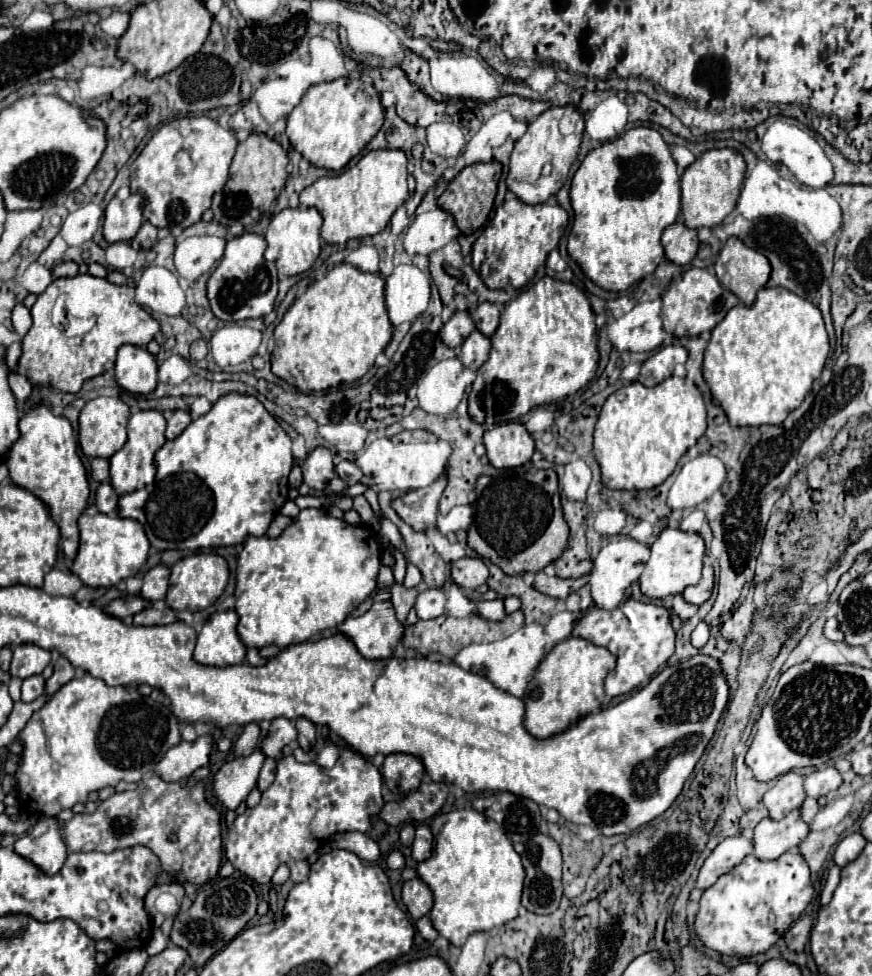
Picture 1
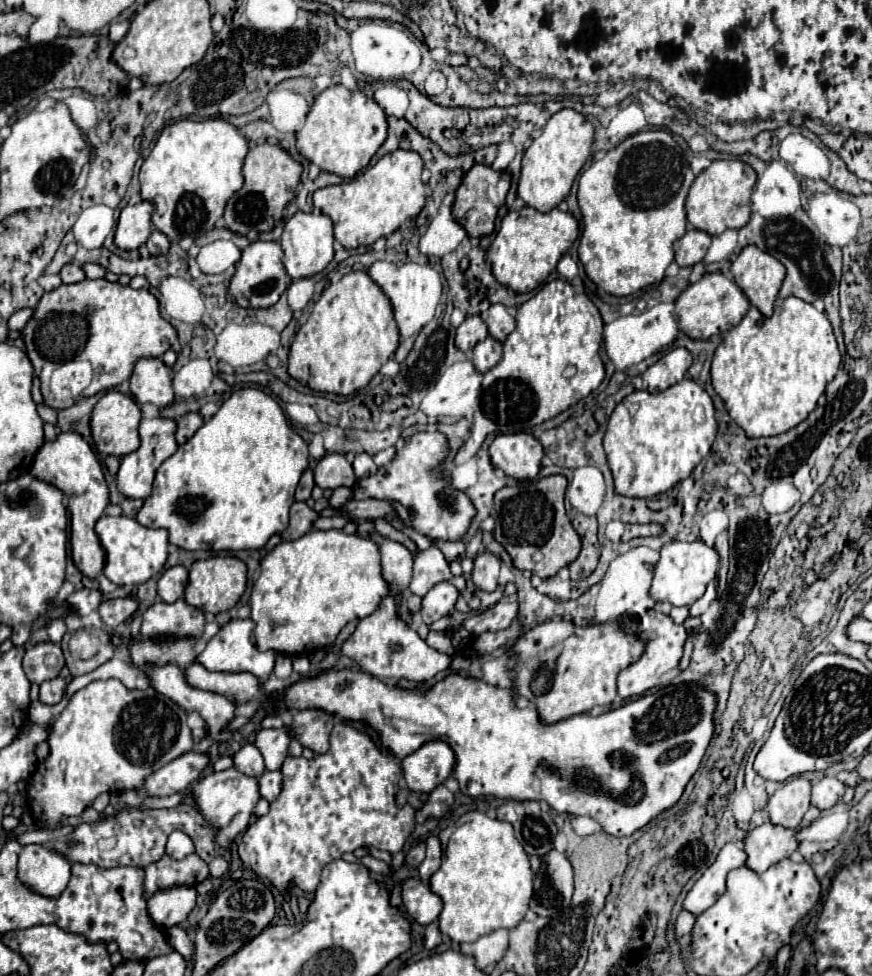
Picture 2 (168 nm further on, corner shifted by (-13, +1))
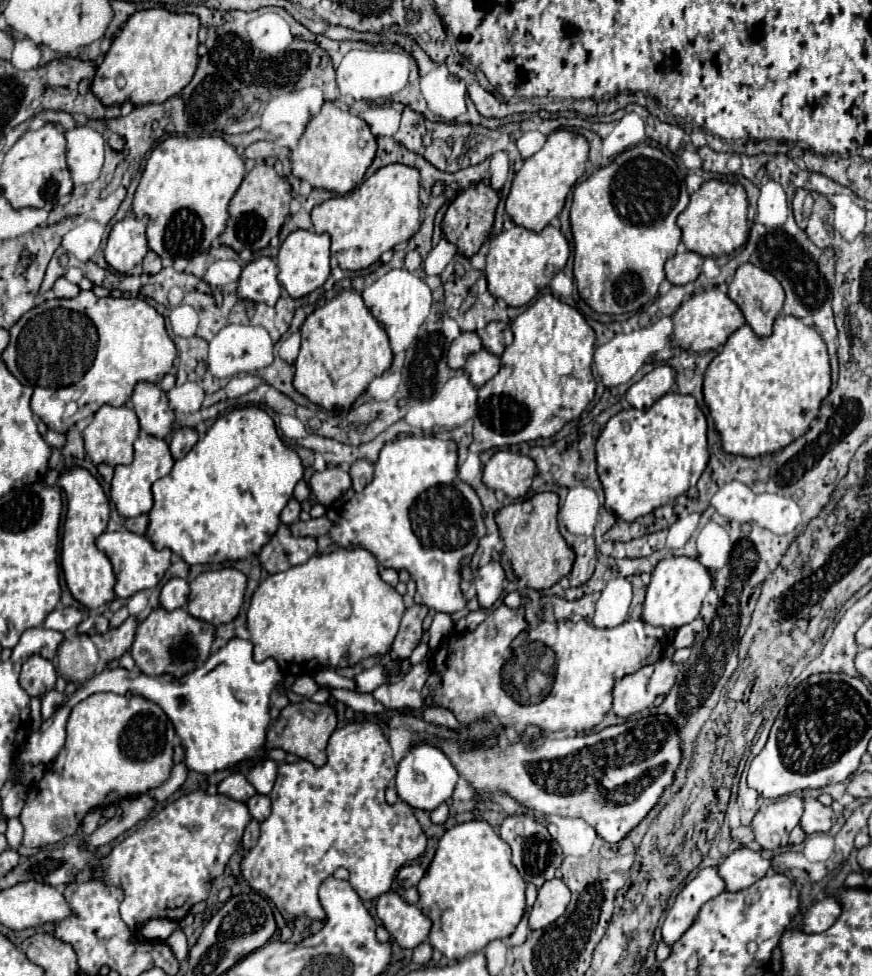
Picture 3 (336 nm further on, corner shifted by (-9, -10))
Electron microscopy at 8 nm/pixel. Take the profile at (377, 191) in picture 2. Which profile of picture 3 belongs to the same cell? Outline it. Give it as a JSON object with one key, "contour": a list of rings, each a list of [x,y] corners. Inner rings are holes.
{"contour":[[[388,164],[388,166],[380,168],[378,172],[374,172],[368,180],[364,180],[362,186],[358,186],[356,190],[318,204],[312,210],[312,224],[318,234],[322,234],[322,232],[330,234],[330,238],[332,238],[330,250],[342,270],[362,270],[362,268],[368,268],[370,264],[374,264],[382,252],[392,250],[398,242],[406,242],[408,238],[412,238],[418,232],[418,228],[420,228],[418,192],[420,192],[420,176],[418,176],[416,168],[410,168],[406,164]]]}

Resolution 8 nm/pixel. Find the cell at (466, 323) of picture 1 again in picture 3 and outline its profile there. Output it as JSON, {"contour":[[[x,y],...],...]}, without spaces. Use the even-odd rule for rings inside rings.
{"contour":[[[462,332],[448,350],[448,366],[450,368],[462,368],[466,358],[482,348],[482,340],[476,332]]]}

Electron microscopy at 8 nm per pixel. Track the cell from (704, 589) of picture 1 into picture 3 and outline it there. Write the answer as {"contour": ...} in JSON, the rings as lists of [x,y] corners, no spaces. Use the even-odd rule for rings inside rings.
{"contour":[[[698,616],[694,622],[684,624],[682,628],[678,628],[678,632],[676,632],[676,636],[674,636],[674,642],[672,642],[674,648],[686,648],[686,646],[692,646],[696,632],[702,630],[702,628],[704,628],[704,622],[702,622],[700,616]]]}

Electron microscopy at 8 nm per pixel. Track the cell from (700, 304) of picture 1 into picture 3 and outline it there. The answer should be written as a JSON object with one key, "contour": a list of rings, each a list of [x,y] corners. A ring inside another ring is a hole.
{"contour":[[[718,288],[704,290],[700,294],[694,294],[688,302],[684,302],[676,314],[672,316],[674,322],[674,338],[680,348],[692,350],[692,352],[704,352],[704,350],[716,350],[726,344],[728,336],[744,326],[744,314],[742,310],[730,300],[728,294],[720,292]]]}

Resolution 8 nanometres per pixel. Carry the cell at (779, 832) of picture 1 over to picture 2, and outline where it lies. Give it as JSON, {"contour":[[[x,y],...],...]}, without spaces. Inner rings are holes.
{"contour":[[[764,823],[748,831],[744,839],[744,851],[748,855],[746,867],[752,869],[754,873],[762,873],[770,865],[790,857],[796,849],[798,849],[798,841],[792,829],[782,829]]]}

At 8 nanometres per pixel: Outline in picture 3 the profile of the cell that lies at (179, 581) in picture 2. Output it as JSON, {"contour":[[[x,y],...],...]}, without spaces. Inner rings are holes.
{"contour":[[[170,578],[160,592],[160,606],[166,610],[176,610],[188,602],[188,582],[184,578]]]}

